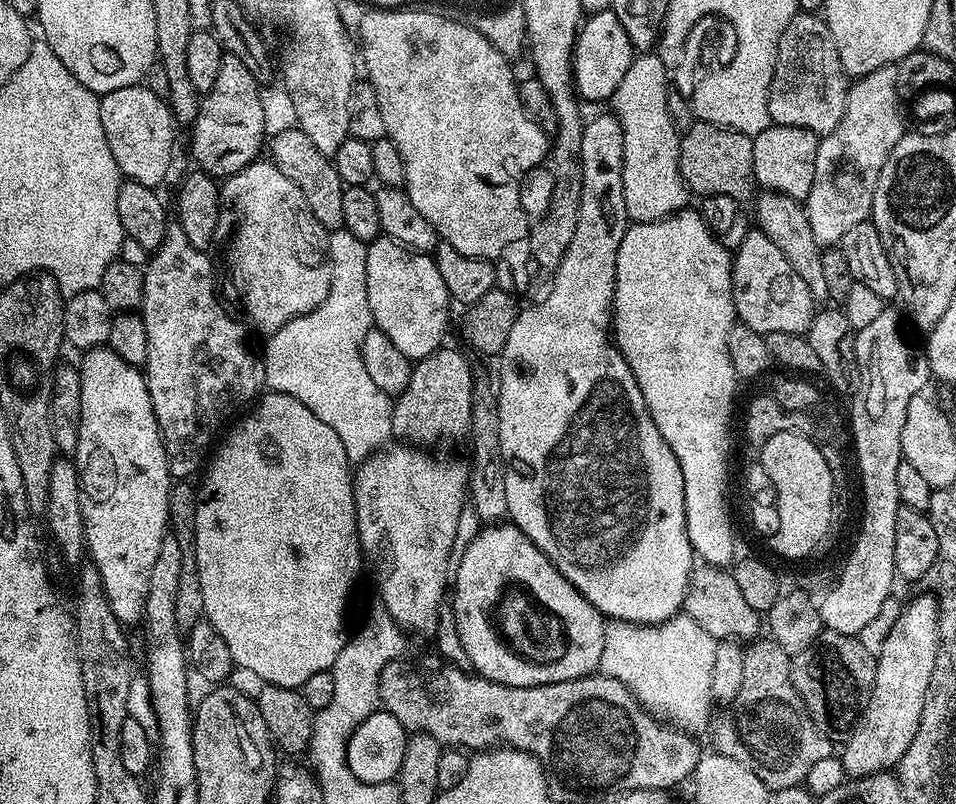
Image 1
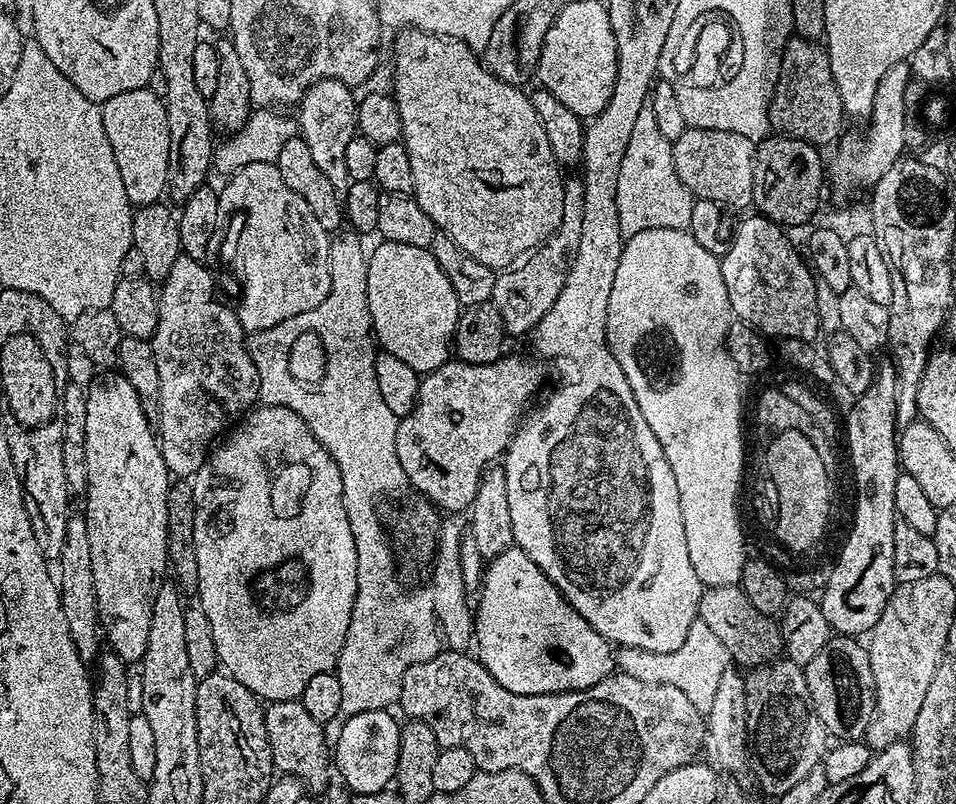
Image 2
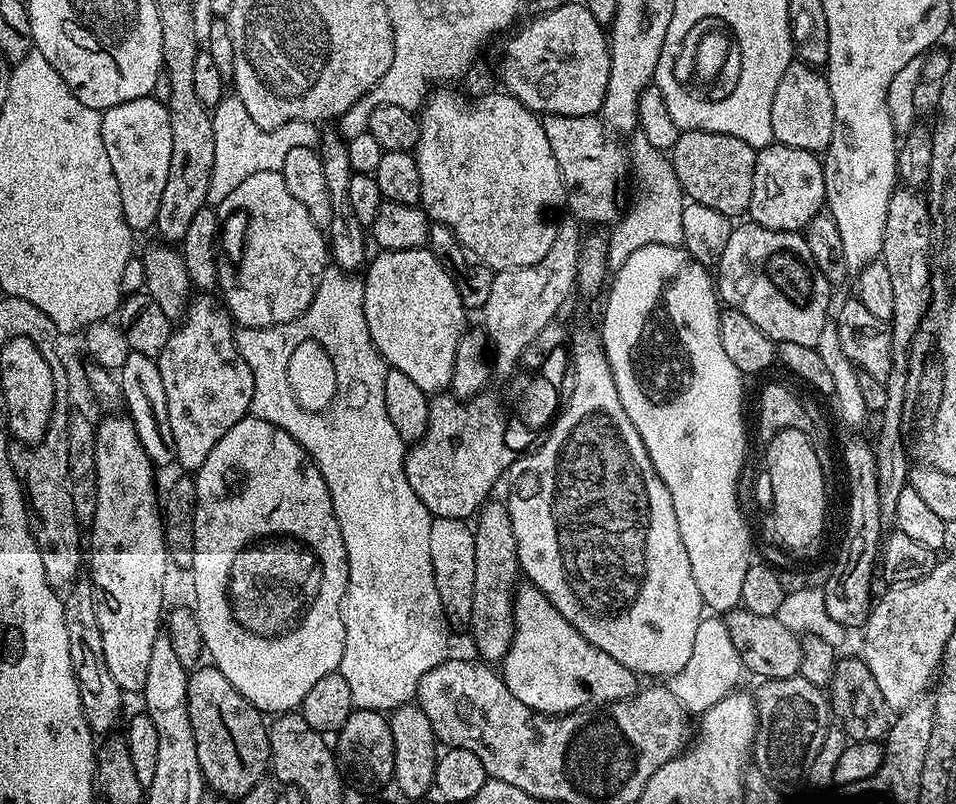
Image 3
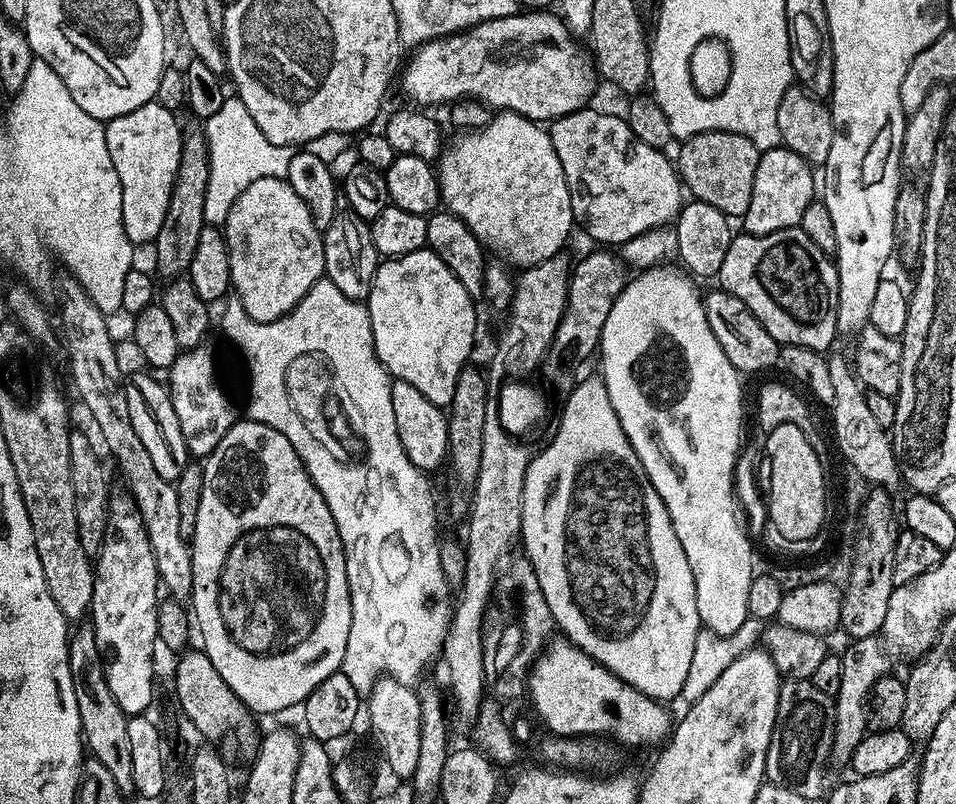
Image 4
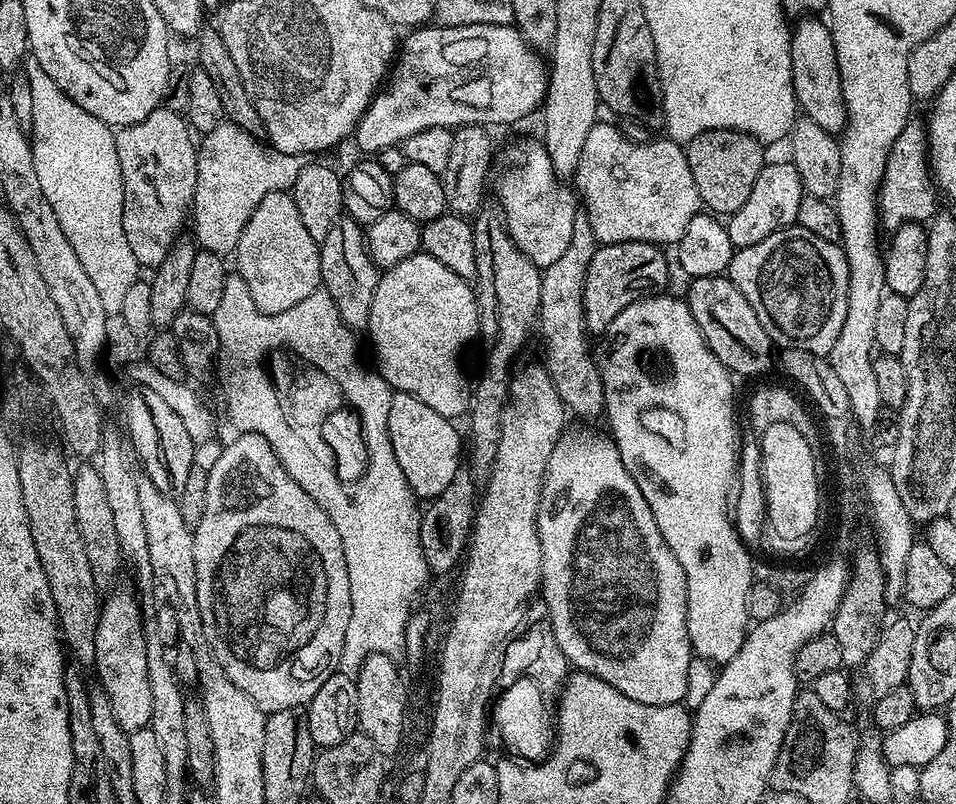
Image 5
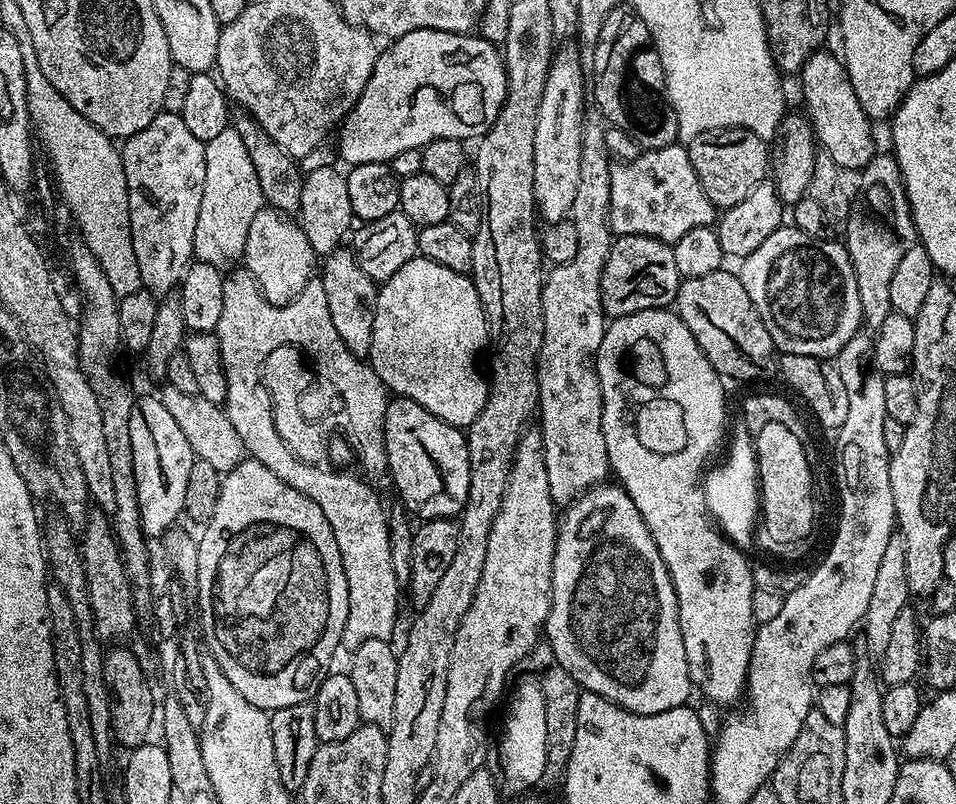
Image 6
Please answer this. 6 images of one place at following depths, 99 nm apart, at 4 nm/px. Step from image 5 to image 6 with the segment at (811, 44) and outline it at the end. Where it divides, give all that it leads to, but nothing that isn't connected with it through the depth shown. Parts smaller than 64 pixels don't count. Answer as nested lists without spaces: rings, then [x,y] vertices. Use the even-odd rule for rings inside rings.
[[[817,50],[806,58],[798,73],[800,92],[804,95],[804,108],[808,120],[812,123],[812,132],[816,143],[822,149],[823,155],[834,158],[841,170],[859,170],[865,168],[870,158],[877,155],[876,140],[872,137],[873,121],[869,120],[866,110],[862,110],[862,102],[858,102],[858,94],[854,94],[854,86],[850,86],[850,74],[844,68],[844,61],[839,55],[831,56],[825,50]]]

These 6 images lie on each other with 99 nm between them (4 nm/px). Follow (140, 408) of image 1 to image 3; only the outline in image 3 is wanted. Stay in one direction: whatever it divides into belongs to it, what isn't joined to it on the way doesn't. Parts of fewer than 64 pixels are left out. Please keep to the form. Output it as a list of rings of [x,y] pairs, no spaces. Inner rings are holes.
[[[127,415],[108,416],[96,424],[96,449],[94,466],[98,478],[98,502],[94,510],[94,522],[90,529],[92,553],[87,553],[86,564],[92,567],[92,596],[96,600],[98,630],[102,630],[102,654],[106,654],[106,666],[125,694],[143,693],[146,686],[146,670],[150,667],[150,654],[154,642],[162,634],[162,613],[165,611],[164,583],[170,573],[170,561],[164,541],[162,500],[156,496],[156,473],[151,458],[139,441],[135,426]]]

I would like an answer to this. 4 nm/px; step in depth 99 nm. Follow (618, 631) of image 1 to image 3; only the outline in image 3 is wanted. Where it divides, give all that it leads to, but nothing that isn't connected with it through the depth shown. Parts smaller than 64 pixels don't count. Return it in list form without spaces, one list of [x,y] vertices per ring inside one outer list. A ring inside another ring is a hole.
[[[708,614],[701,619],[698,634],[694,634],[694,651],[690,653],[690,662],[686,662],[681,672],[675,672],[670,677],[670,687],[674,698],[678,698],[678,702],[689,713],[703,714],[714,702],[718,702],[739,685],[736,683],[740,680],[740,672],[740,655],[730,638],[730,630],[719,615]]]

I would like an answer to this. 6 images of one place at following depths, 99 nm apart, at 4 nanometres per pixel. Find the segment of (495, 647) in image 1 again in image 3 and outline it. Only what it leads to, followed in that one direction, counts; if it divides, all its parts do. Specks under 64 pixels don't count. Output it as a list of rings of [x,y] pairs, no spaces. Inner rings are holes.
[[[524,582],[517,587],[512,601],[512,622],[512,645],[503,658],[502,675],[518,702],[526,702],[536,712],[559,716],[636,695],[637,673],[586,642],[533,584]]]

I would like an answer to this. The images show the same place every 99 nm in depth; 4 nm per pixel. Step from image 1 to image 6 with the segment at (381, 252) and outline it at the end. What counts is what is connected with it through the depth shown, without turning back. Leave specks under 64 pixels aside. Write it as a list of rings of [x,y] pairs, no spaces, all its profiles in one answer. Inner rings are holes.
[[[418,254],[406,262],[394,278],[379,285],[374,310],[374,338],[367,359],[389,393],[410,398],[418,402],[418,406],[426,406],[426,410],[442,418],[442,422],[466,430],[474,418],[482,414],[489,383],[485,373],[476,369],[476,355],[483,348],[485,351],[488,343],[488,319],[478,290],[472,285],[471,275],[446,270],[446,266],[438,266],[438,262]]]

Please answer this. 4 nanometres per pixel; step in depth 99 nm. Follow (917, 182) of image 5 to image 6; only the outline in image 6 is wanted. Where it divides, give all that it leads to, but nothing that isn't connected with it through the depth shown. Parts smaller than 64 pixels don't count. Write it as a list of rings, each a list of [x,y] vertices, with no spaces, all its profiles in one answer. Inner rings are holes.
[[[872,156],[868,165],[859,169],[858,176],[860,189],[856,202],[852,205],[852,214],[846,221],[848,229],[844,232],[842,243],[847,248],[848,257],[854,266],[863,323],[869,329],[875,330],[882,326],[886,314],[893,311],[890,302],[890,280],[902,256],[918,244],[918,237],[912,207],[895,156]]]

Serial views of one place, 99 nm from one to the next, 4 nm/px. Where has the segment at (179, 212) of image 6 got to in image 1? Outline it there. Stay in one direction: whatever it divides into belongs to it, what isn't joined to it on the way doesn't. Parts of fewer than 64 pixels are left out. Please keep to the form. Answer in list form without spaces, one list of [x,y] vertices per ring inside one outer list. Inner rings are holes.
[[[143,83],[131,84],[122,86],[122,90],[103,93],[100,96],[100,113],[102,130],[106,130],[106,142],[110,146],[110,154],[114,154],[114,162],[118,162],[121,177],[138,182],[147,188],[159,189],[160,183],[167,178],[168,171],[172,168],[172,147],[176,144],[176,131],[178,131],[167,99],[154,94]]]

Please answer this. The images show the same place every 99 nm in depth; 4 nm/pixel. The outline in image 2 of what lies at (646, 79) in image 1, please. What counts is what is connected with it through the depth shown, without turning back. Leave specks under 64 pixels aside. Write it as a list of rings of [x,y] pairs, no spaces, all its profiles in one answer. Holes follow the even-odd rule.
[[[650,106],[638,114],[635,130],[624,148],[622,169],[618,174],[615,201],[618,203],[620,232],[627,238],[642,230],[668,228],[687,231],[695,196],[678,178],[674,168],[672,143],[660,133]]]

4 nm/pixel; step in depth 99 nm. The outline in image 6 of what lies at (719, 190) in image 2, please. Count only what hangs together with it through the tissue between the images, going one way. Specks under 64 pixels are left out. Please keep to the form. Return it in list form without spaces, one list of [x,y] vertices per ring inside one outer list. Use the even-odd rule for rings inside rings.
[[[719,128],[698,134],[698,138],[687,141],[690,166],[698,174],[698,182],[718,210],[738,206],[754,186],[765,180],[770,172],[770,148],[758,134],[745,128]]]

